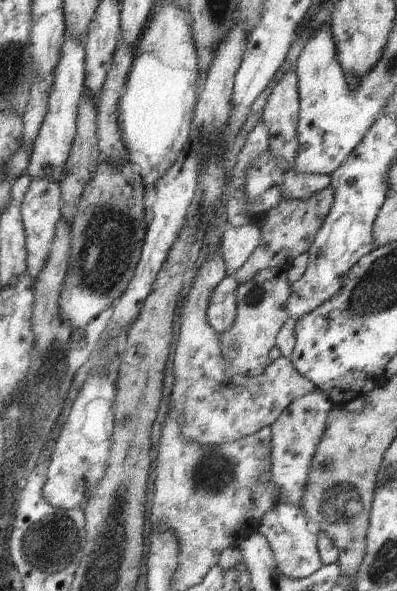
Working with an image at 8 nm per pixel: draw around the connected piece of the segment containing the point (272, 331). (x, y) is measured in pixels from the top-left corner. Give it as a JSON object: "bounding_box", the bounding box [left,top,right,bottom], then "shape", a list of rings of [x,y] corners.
{"bounding_box":[219,268,293,377],"shape":[[[286,268],[261,271],[254,279],[239,284],[237,320],[228,332],[221,333],[219,337],[223,354],[239,374],[246,374],[248,377],[264,375],[269,367],[268,355],[277,347],[278,334],[289,320],[289,299],[292,295],[293,288],[288,281]]]}

